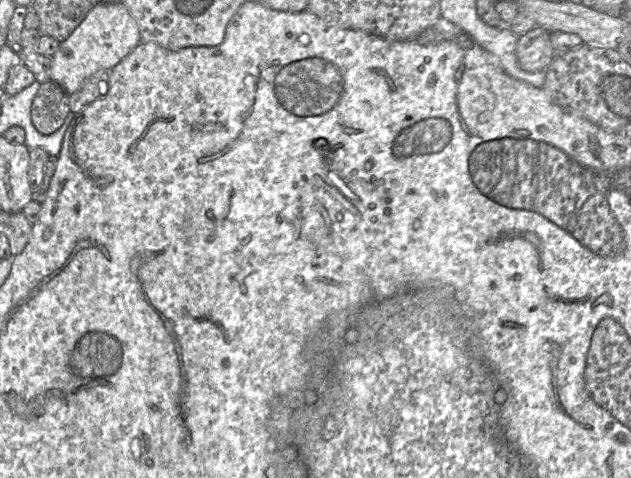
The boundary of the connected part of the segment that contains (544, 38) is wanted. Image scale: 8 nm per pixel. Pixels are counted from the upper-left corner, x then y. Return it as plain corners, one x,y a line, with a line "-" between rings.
540,26
519,36
516,55
521,69
538,72
548,67
555,57
550,36
551,33

